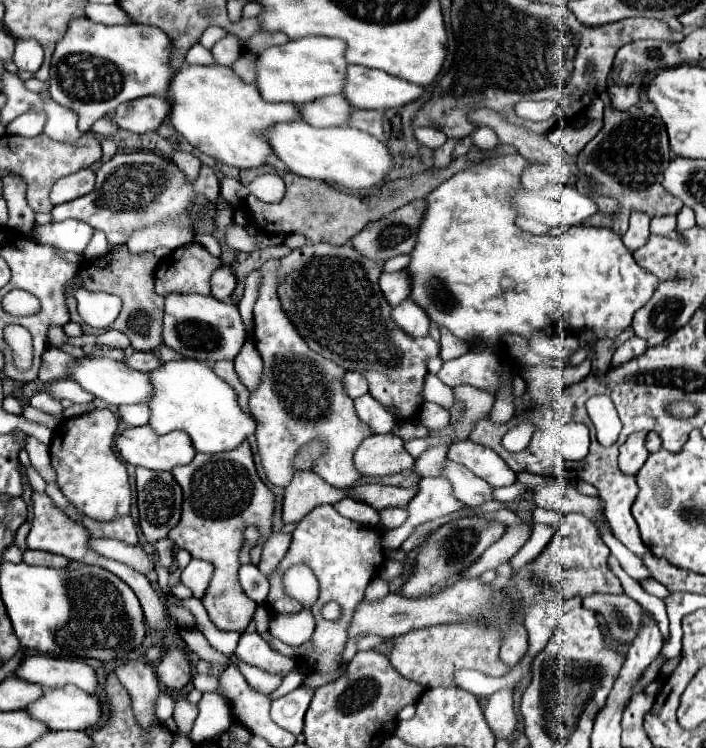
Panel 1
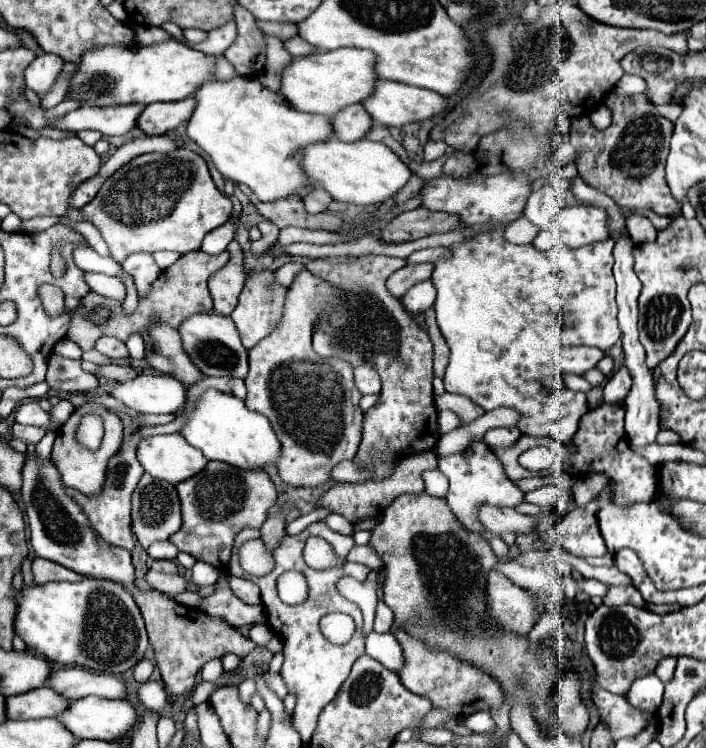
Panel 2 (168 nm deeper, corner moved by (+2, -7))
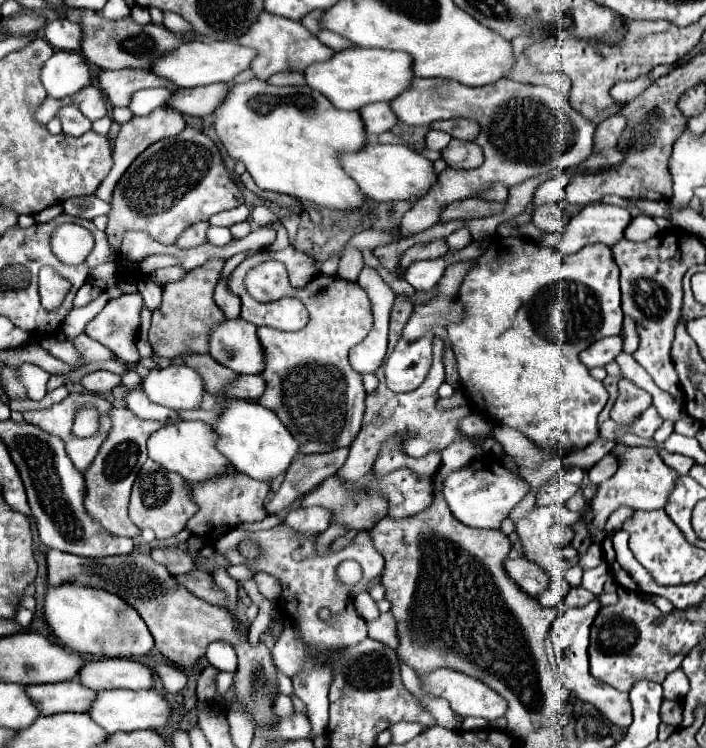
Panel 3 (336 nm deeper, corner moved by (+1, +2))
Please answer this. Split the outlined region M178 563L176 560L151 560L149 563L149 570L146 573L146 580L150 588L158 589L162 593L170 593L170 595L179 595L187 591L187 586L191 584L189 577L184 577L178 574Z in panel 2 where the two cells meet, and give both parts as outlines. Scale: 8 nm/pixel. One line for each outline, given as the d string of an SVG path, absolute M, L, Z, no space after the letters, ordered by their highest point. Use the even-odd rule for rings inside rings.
M151 560L149 568L153 572L164 573L164 574L178 574L178 563L176 560Z
M148 570L146 580L150 588L158 589L162 593L170 595L179 595L187 591L187 586L191 584L189 577L179 574L164 574Z

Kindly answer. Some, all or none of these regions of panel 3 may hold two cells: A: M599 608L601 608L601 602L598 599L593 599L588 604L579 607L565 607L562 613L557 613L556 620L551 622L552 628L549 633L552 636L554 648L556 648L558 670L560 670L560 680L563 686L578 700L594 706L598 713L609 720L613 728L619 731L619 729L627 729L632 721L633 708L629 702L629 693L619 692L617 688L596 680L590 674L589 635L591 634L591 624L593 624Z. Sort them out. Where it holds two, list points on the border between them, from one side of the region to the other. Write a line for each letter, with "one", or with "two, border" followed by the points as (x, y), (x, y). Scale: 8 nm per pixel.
A: one

